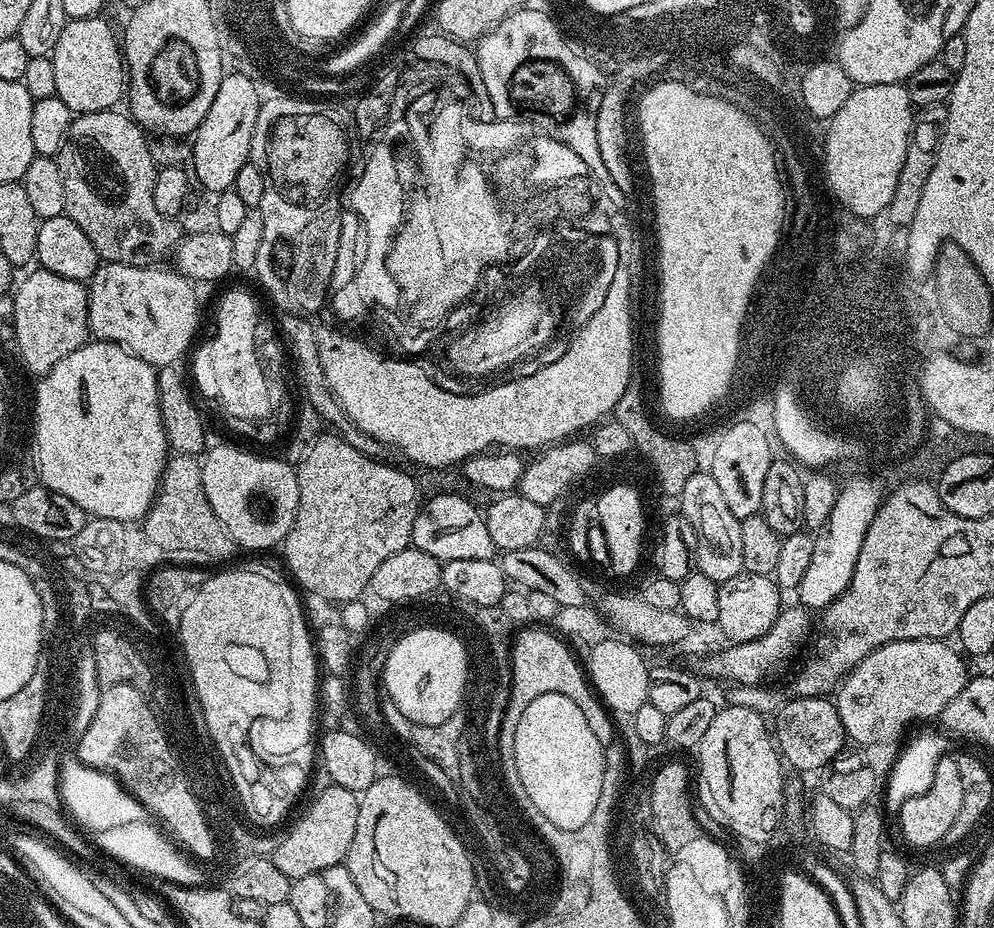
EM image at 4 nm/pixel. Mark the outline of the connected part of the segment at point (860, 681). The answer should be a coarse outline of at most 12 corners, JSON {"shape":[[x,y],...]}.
{"shape":[[947,639],[895,640],[834,693],[856,746],[904,740],[970,679]]}

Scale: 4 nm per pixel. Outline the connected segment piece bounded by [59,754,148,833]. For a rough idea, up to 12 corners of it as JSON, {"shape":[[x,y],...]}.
{"shape":[[61,761],[63,807],[85,831],[145,821],[114,776]]}

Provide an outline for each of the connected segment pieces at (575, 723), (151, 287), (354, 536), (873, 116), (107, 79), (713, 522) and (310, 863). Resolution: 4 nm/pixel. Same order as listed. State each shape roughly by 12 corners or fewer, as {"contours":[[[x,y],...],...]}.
{"contours":[[[562,692],[514,730],[518,778],[562,830],[590,822],[606,748]],[[101,263],[88,331],[174,364],[200,324],[193,281]],[[321,435],[296,468],[291,579],[356,602],[412,544],[414,477]],[[904,84],[853,87],[824,172],[856,216],[887,209],[912,137]],[[69,20],[52,51],[56,96],[73,114],[126,96],[118,32]],[[712,472],[678,497],[694,526],[695,567],[721,585],[742,566],[740,521]],[[332,784],[270,852],[293,881],[344,864],[359,795]]]}

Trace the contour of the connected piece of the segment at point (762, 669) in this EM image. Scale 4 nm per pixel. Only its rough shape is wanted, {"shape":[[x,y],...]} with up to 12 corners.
{"shape":[[783,607],[750,642],[700,662],[705,677],[759,687],[780,675],[810,628],[809,611]]}

